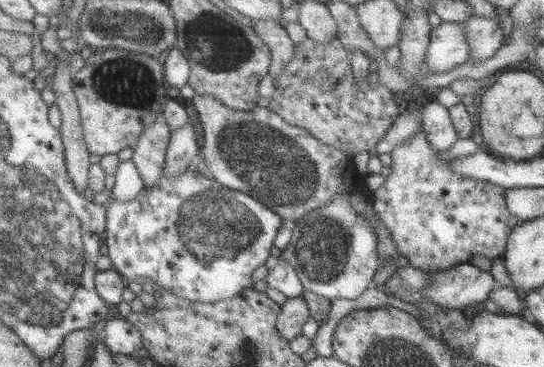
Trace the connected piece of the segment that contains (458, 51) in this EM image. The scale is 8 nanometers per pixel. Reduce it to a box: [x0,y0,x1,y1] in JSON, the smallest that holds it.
[425,22,472,72]

